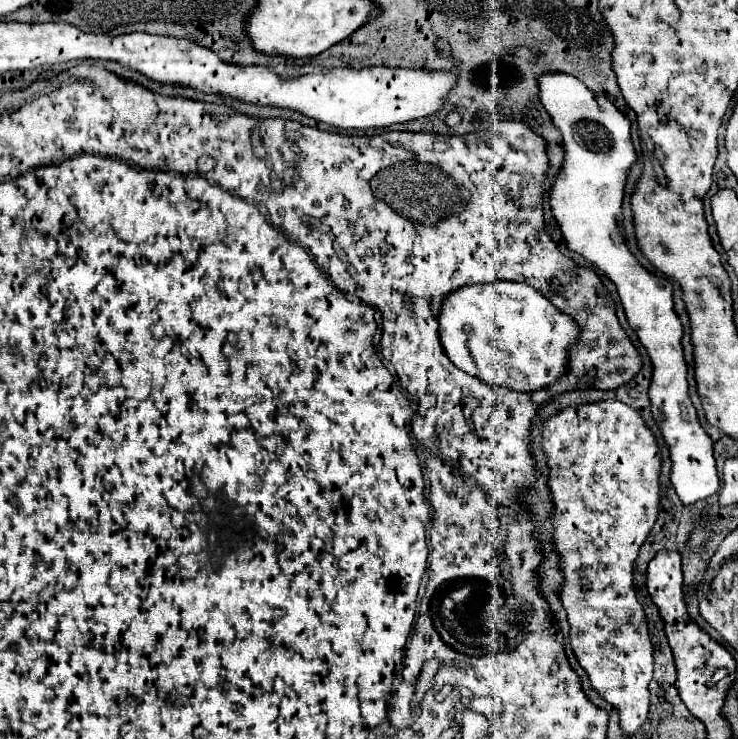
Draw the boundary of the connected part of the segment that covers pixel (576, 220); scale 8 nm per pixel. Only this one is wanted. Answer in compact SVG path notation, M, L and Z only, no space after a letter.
M547 71L537 77L537 87L545 111L561 133L565 151L563 165L549 191L553 217L563 233L565 245L591 261L615 283L629 327L637 333L651 357L651 413L669 447L671 485L675 493L685 505L707 499L719 491L719 477L713 459L713 441L699 425L687 393L687 365L681 347L683 325L673 309L673 285L663 277L651 275L637 263L623 241L617 221L621 215L627 169L637 159L629 135L629 119L607 97L593 93L569 73Z

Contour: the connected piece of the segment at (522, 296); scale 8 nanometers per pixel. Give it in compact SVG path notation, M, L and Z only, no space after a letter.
M493 281L485 285L465 285L449 293L441 303L439 339L447 357L469 375L487 381L489 385L507 387L513 391L539 391L557 381L565 371L565 347L577 339L579 331L569 315L561 315L539 291L525 283Z

